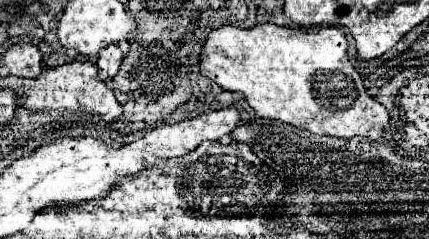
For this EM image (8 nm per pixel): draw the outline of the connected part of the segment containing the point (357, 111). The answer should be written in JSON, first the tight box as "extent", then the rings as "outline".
{"extent":[198,23,390,141],"outline":[[[260,23],[250,29],[240,29],[236,25],[220,25],[218,29],[212,29],[208,33],[202,45],[202,53],[198,57],[198,65],[200,73],[218,83],[222,89],[242,93],[258,117],[290,123],[316,135],[330,135],[340,139],[352,139],[360,135],[378,141],[382,139],[384,129],[390,123],[390,115],[384,105],[380,105],[366,93],[362,77],[350,65],[346,57],[346,37],[338,27],[302,31],[272,23]]]}

